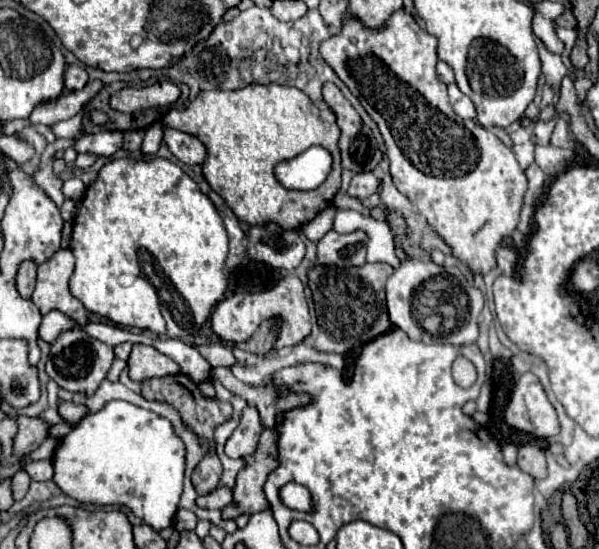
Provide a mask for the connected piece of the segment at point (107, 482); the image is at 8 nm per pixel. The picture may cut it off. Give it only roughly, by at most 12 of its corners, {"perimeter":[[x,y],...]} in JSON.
{"perimeter":[[125,400],[87,414],[53,480],[95,506],[173,526],[185,444]]}

